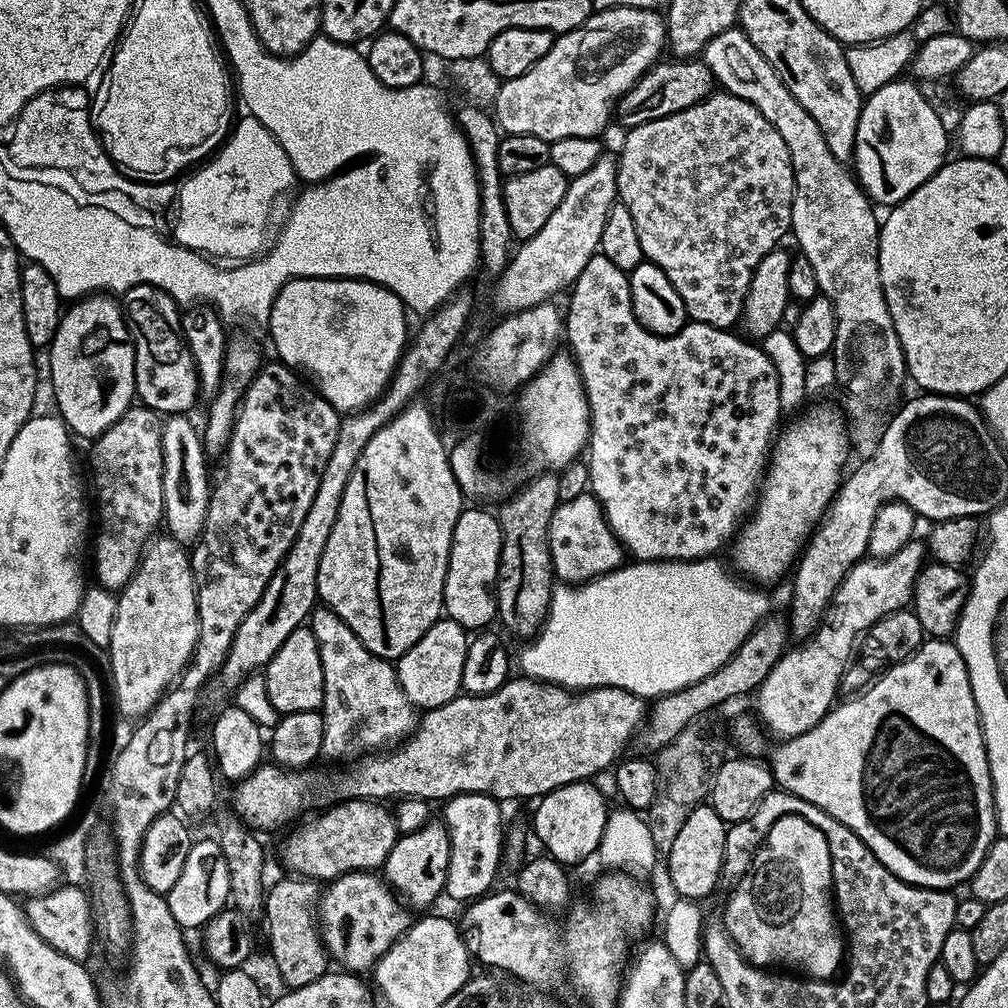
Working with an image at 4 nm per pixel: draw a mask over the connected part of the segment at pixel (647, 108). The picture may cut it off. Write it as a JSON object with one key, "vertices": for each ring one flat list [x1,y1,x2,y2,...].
{"vertices":[[688,58,683,62,676,62,680,64,664,64,665,62,657,62,652,65,651,68,645,72,644,77,639,80,635,86,629,90,627,94,622,97,622,104,625,104,628,107,628,122,626,122,628,128,637,128,640,124,644,124,647,120,657,120,658,118,662,118,663,116,669,116,670,114,674,114,675,112,681,112,682,110,686,110,690,106,694,106,695,104,700,104,702,101,710,95,713,95,714,89,717,87,716,77,712,75,712,71,709,70,708,65,704,63,703,59,700,58]]}

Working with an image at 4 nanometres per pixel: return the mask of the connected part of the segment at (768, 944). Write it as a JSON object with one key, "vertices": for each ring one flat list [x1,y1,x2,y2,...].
{"vertices":[[781,822,774,826,770,826,770,834,766,834,766,838,760,843,760,849,756,852,752,867,749,868,748,873,743,878,735,881,731,891,732,890,733,892,728,896,728,901,724,904,724,917,722,917,722,923,725,930,728,931,728,937,736,943,736,948,749,960,749,962,756,965,756,967,765,970,795,970,797,973,803,974,805,977,814,980,827,980,835,977,837,973,841,971,842,965,846,960,846,940,842,935,842,928,838,923,837,913,834,911,834,889,832,887,830,846,826,846,826,834,822,834,822,830,818,830,818,826,805,824,803,822]]}

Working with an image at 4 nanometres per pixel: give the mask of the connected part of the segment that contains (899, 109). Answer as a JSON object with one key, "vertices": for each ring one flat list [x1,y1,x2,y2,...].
{"vertices":[[904,79,891,80,871,93,863,101,858,118,854,175,868,199,877,205,900,204,949,159,943,118,918,89,912,88,913,81]]}

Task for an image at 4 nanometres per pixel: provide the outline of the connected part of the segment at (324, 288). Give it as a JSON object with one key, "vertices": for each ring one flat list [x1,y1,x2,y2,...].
{"vertices":[[307,276,286,281,266,324,279,363,307,377,337,412,349,414,367,408,388,387,410,340,407,318,404,303,381,284]]}

